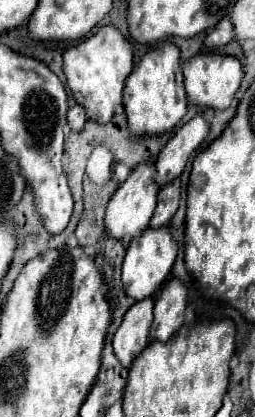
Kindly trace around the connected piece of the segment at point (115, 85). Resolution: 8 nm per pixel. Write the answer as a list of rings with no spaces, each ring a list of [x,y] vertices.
[[[103,26],[91,38],[63,52],[63,70],[67,84],[77,104],[85,108],[87,118],[107,124],[113,118],[115,108],[123,102],[123,86],[133,70],[133,48],[113,26]]]

